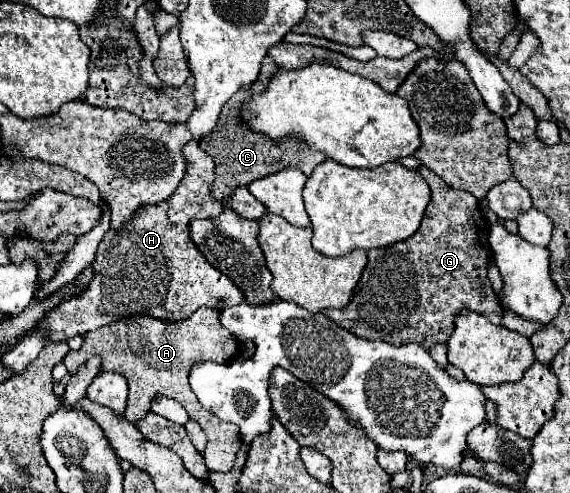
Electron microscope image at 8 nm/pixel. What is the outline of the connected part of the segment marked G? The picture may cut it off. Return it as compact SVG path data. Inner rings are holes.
M424 165L418 167L418 173L426 179L432 191L432 203L424 213L420 229L406 241L394 243L384 249L368 251L366 269L352 293L350 303L340 311L326 309L324 313L328 319L334 319L336 325L344 327L360 339L388 341L394 345L418 343L424 349L432 349L436 343L446 343L454 329L454 315L464 307L482 313L488 321L498 325L502 317L502 305L500 301L496 305L496 293L492 291L492 285L488 281L488 265L492 259L492 251L488 243L488 219L484 219L478 199L466 191L456 191Z

